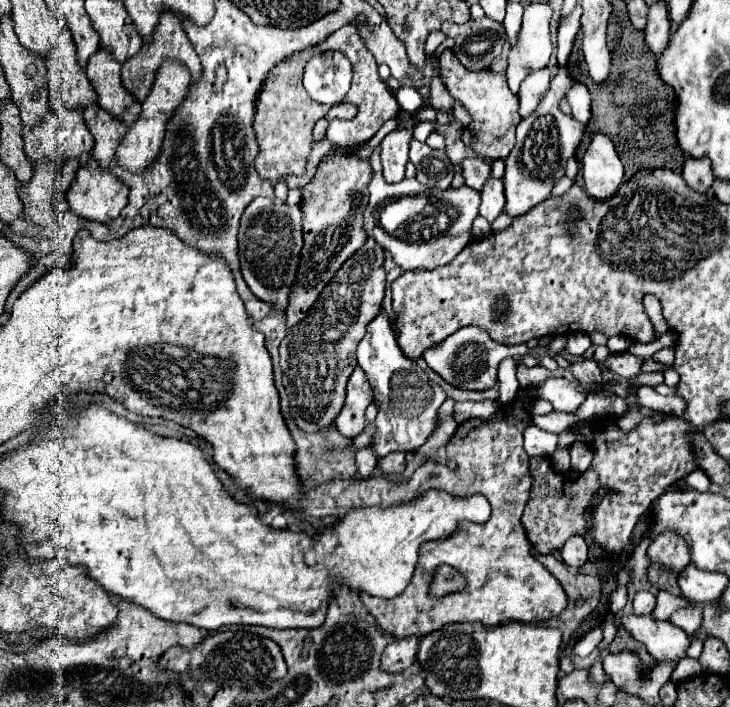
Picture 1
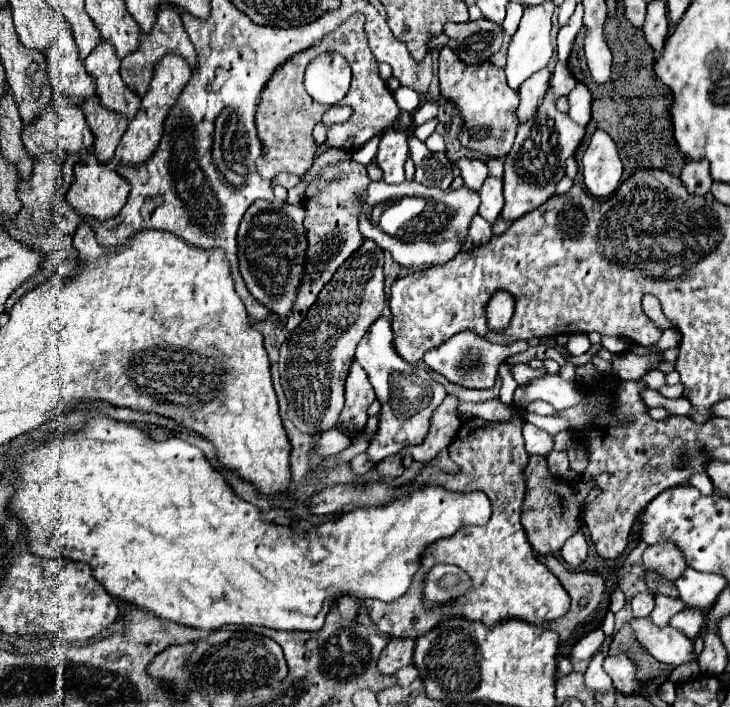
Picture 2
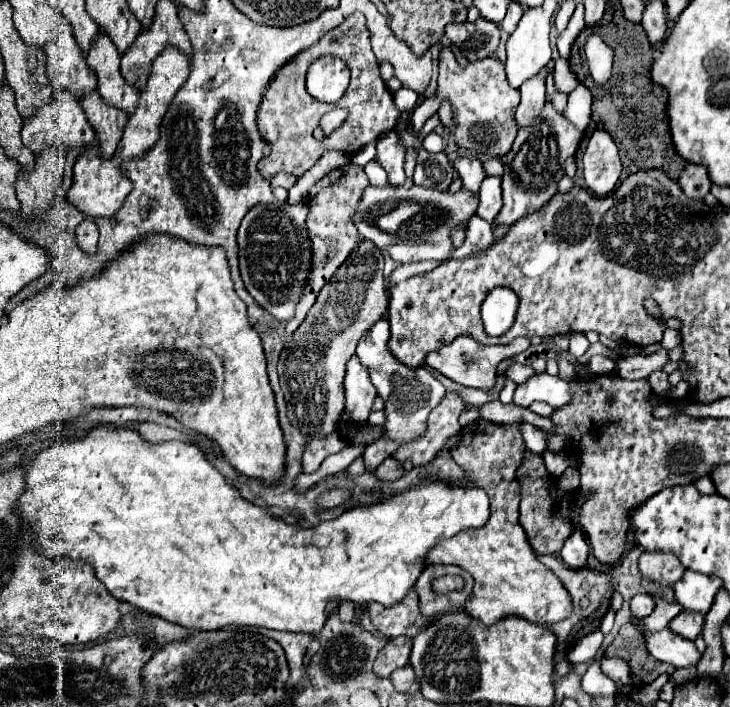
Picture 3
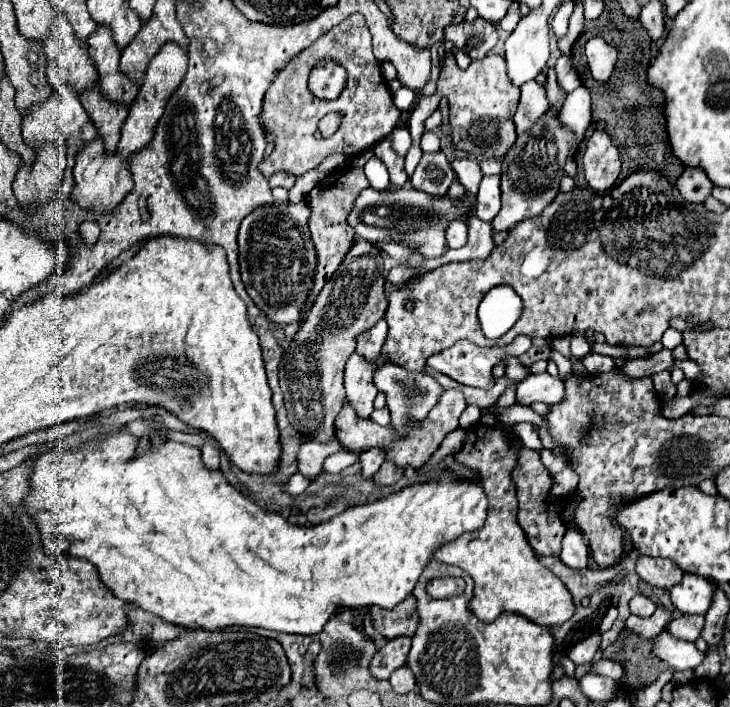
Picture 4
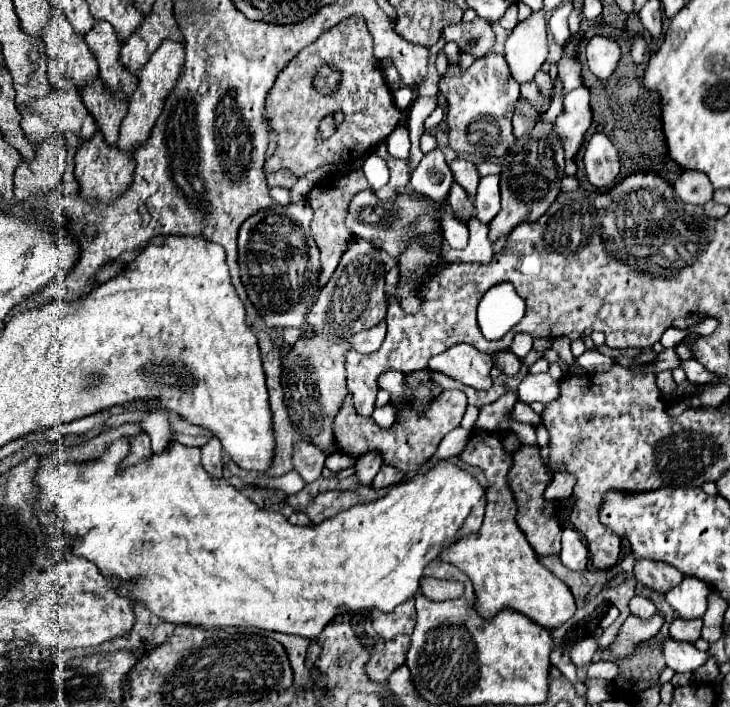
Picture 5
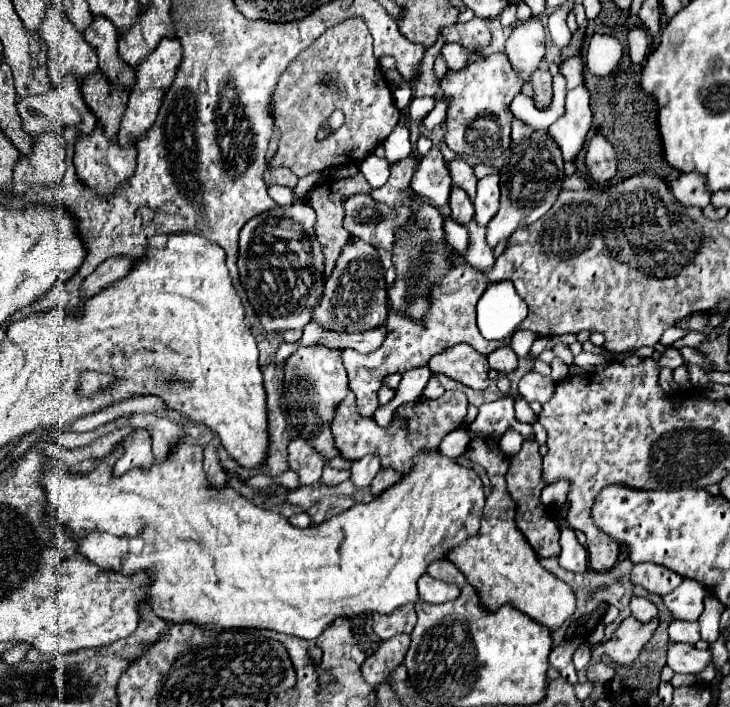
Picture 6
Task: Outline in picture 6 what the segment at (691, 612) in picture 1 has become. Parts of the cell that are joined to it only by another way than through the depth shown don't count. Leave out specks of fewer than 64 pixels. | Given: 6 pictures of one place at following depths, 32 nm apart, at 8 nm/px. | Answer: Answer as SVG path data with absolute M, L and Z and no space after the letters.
M672 620L668 628L670 640L672 642L684 642L684 644L696 644L700 640L700 628L698 622L682 622L682 620Z

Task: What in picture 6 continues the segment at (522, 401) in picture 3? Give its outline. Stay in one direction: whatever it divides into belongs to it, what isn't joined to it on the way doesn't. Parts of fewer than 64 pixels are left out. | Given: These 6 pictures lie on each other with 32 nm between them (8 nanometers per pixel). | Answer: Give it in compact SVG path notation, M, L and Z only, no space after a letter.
M528 370L518 384L518 392L526 402L540 402L544 404L546 400L550 400L550 396L554 394L554 382L536 374L534 370Z

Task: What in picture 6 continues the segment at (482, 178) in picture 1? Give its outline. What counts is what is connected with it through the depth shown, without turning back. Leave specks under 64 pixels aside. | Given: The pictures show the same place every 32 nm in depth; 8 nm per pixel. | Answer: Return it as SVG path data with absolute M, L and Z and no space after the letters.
M456 158L456 160L452 160L448 164L448 170L450 170L452 184L458 186L458 188L462 188L468 194L468 198L472 200L474 194L476 194L476 182L478 182L476 176L474 176L474 172L472 172L472 166L468 166L464 160Z

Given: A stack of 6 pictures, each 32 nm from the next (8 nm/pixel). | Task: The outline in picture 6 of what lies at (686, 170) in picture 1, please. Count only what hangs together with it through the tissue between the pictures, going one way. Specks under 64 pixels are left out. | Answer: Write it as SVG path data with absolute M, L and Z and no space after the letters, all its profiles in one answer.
M696 172L680 174L680 178L676 178L670 184L670 192L684 206L706 208L710 204L710 192L706 190L706 180Z

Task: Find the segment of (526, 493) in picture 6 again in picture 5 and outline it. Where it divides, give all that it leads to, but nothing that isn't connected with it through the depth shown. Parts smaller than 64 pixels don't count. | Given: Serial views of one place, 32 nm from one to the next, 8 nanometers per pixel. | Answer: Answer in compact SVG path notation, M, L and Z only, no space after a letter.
M522 444L520 450L514 454L514 464L508 472L508 482L510 482L510 490L514 494L514 500L518 504L518 514L516 514L516 522L520 526L520 530L524 532L524 536L528 538L530 546L534 548L534 552L538 556L552 556L560 552L560 524L552 514L552 506L546 504L542 500L544 488L550 484L548 472L544 470L544 462L538 454L538 446L530 446L530 444Z

